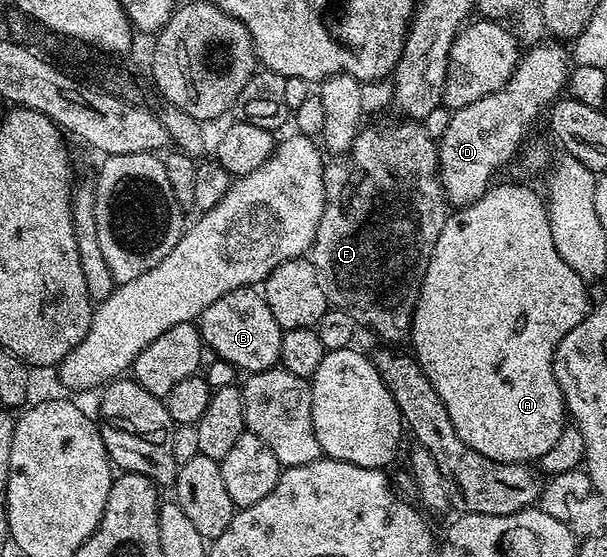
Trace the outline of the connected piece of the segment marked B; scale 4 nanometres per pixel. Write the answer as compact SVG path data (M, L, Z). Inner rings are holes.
M249 287L237 288L224 294L212 306L204 309L200 317L200 335L205 347L210 348L222 360L246 368L247 373L262 372L279 363L280 342L283 328L272 318L272 310L266 305L265 295L258 296Z

